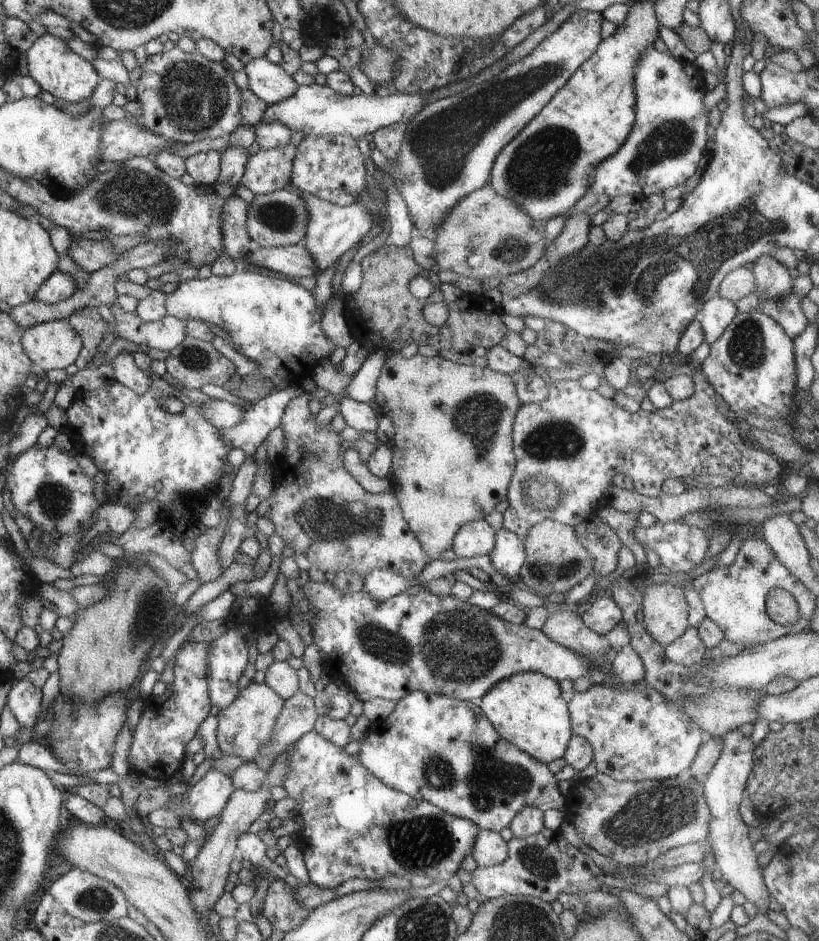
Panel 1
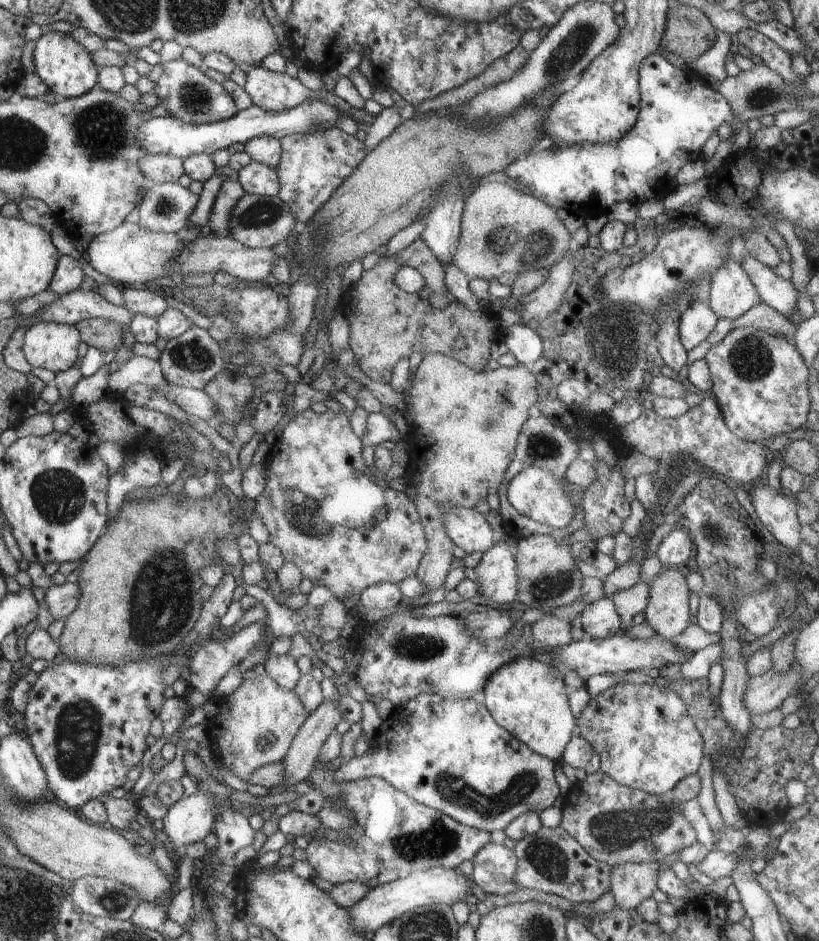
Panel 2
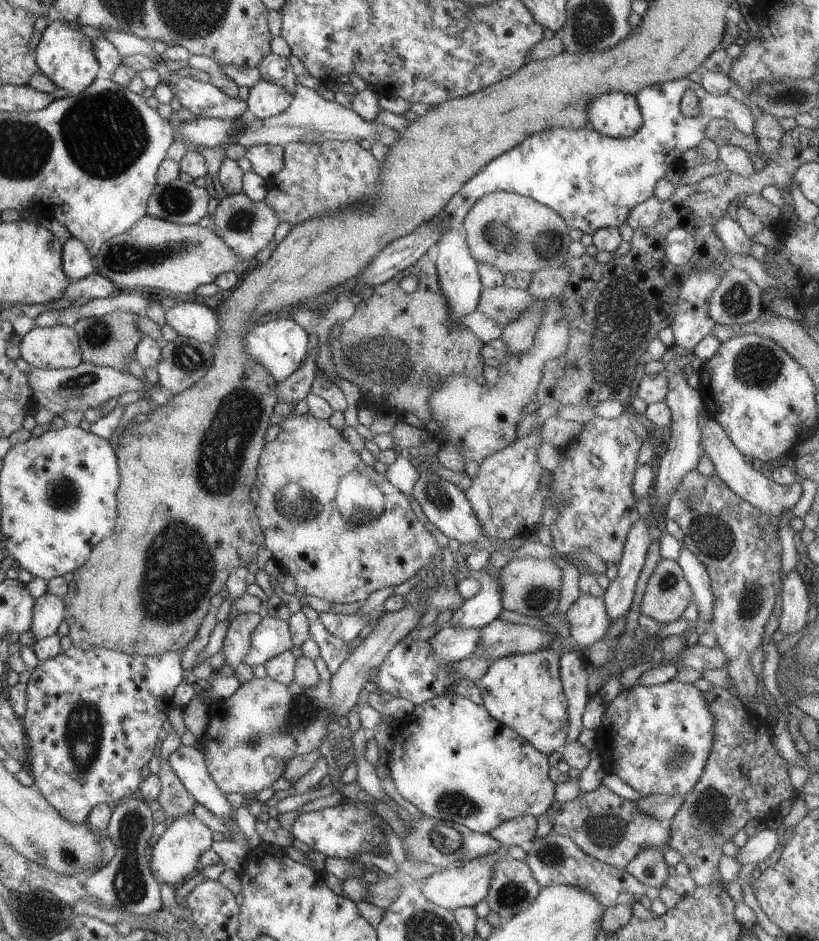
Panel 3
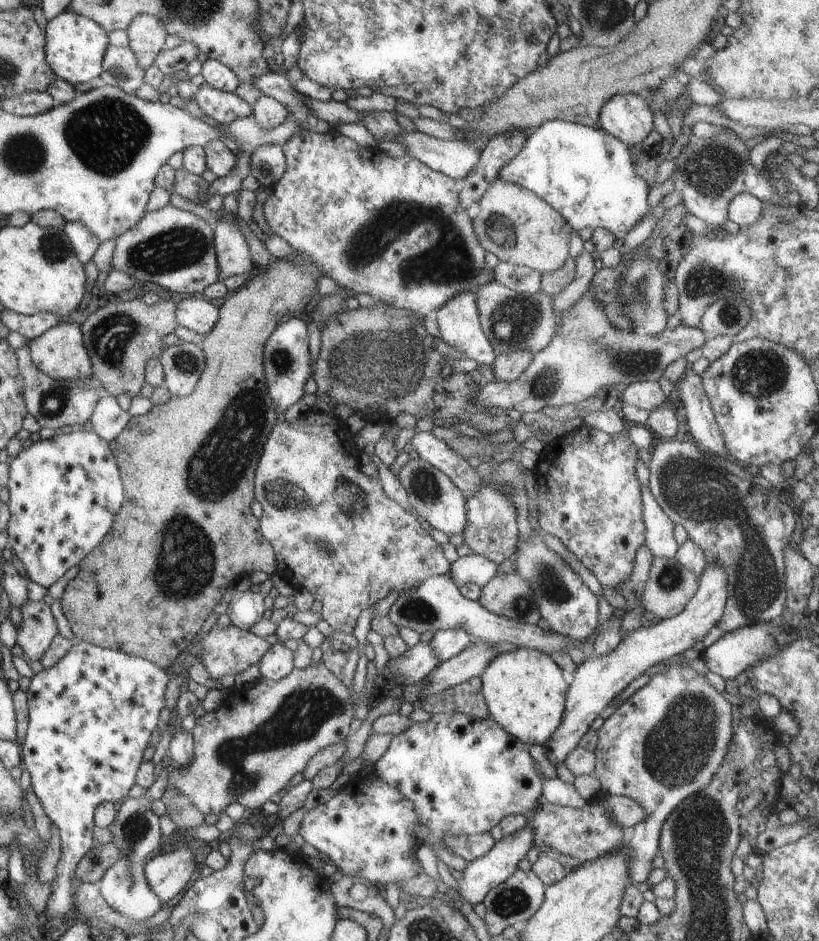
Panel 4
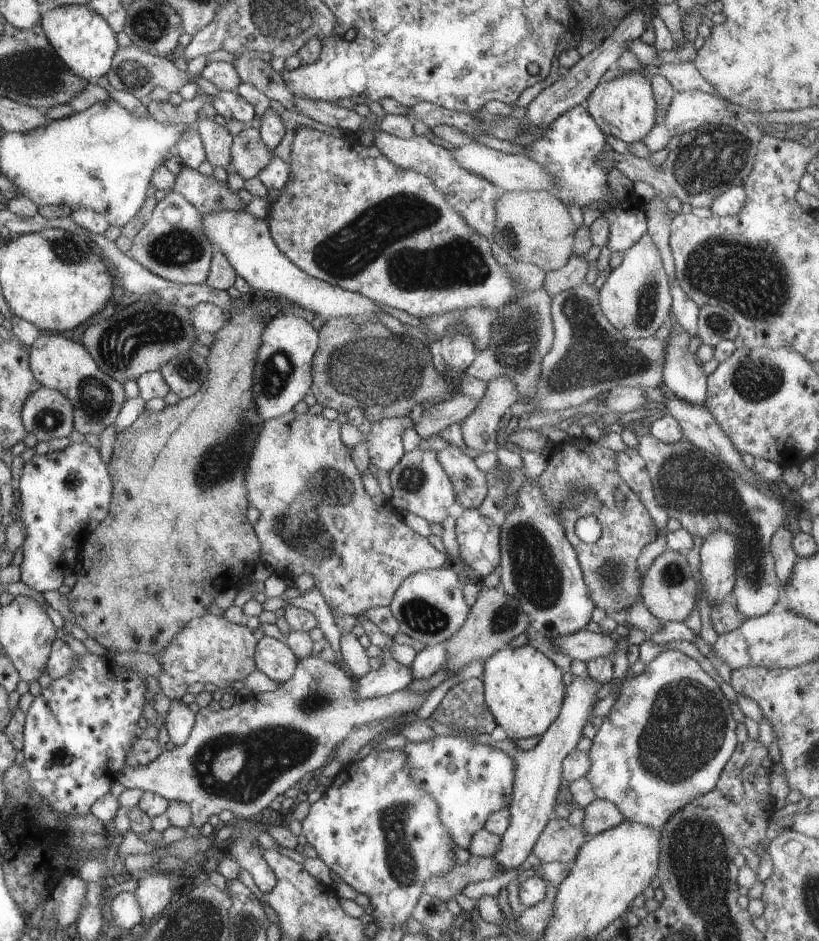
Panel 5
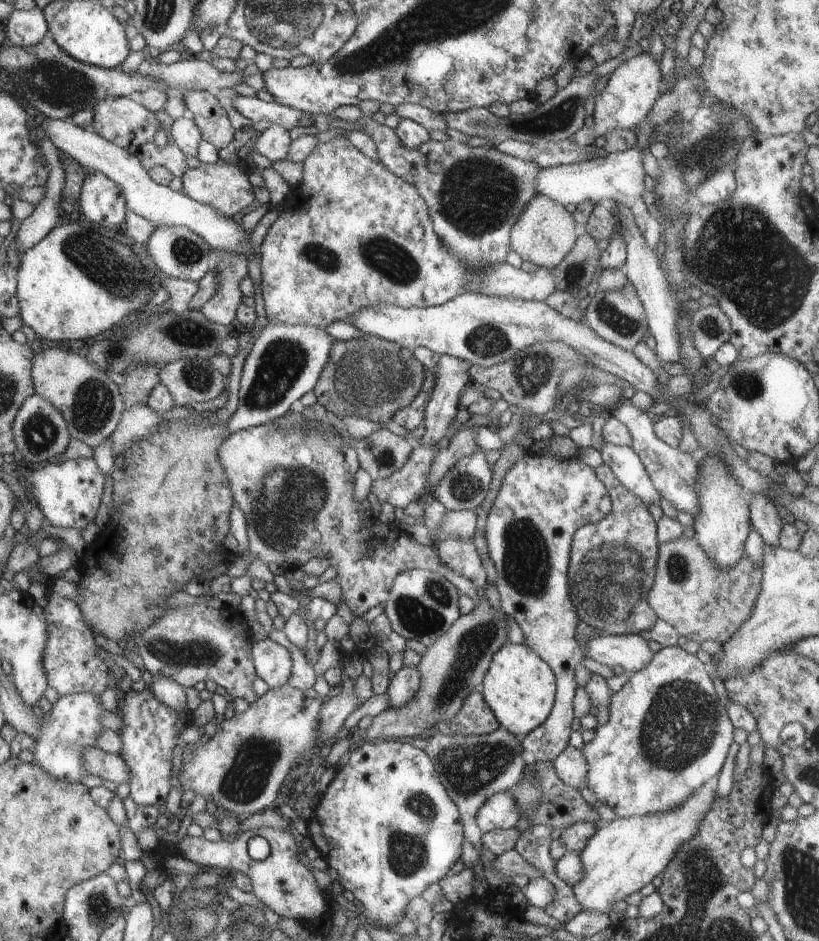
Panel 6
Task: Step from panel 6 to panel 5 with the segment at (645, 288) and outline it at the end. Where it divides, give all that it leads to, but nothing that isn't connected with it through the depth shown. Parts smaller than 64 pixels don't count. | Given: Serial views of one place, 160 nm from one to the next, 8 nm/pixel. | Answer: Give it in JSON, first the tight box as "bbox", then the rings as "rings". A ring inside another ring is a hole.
{"bbox":[663,314,707,405],"rings":[[[674,314],[669,315],[673,322],[669,341],[665,344],[663,382],[682,400],[704,405],[707,395],[707,375],[691,354],[688,345],[691,336],[680,325]]]}

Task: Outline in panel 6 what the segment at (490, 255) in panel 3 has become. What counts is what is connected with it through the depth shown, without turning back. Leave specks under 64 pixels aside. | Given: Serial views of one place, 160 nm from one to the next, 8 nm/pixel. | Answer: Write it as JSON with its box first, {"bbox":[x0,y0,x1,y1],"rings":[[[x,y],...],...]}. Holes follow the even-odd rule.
{"bbox":[511,194,579,268],"rings":[[[538,194],[526,205],[518,222],[512,227],[511,247],[523,260],[538,267],[554,268],[572,250],[579,232],[573,214],[564,205]]]}

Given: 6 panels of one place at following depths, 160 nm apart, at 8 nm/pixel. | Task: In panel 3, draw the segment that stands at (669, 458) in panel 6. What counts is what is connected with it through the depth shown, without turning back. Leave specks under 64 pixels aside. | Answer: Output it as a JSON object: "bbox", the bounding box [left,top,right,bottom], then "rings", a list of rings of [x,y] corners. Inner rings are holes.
{"bbox":[666,470,784,700],"rings":[[[692,470],[686,482],[670,494],[666,517],[678,524],[684,532],[683,545],[702,562],[711,578],[711,589],[714,595],[713,619],[709,631],[717,636],[720,645],[727,656],[726,672],[730,675],[733,691],[750,700],[756,700],[759,678],[754,675],[749,658],[763,642],[764,626],[774,612],[776,598],[783,587],[782,577],[782,547],[778,538],[778,530],[782,528],[784,519],[767,515],[752,503],[744,500],[728,488],[728,485],[716,474],[702,476],[698,470]]]}

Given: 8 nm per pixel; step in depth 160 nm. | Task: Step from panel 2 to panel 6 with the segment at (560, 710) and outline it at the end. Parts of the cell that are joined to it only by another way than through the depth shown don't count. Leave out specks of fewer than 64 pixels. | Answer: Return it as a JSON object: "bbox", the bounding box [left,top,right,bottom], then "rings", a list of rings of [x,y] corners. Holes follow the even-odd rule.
{"bbox":[481,640,555,741],"rings":[[[508,640],[494,653],[481,686],[482,696],[497,721],[519,741],[545,722],[555,703],[554,671],[524,642],[518,644]]]}

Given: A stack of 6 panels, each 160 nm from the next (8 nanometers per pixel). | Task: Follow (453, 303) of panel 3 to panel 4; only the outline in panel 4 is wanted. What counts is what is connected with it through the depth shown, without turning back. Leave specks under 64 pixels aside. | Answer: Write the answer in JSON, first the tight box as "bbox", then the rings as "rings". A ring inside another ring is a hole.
{"bbox":[436,291,496,366],"rings":[[[474,291],[457,294],[439,308],[436,322],[440,337],[463,354],[462,358],[476,360],[478,366],[494,362],[496,354],[482,330]]]}

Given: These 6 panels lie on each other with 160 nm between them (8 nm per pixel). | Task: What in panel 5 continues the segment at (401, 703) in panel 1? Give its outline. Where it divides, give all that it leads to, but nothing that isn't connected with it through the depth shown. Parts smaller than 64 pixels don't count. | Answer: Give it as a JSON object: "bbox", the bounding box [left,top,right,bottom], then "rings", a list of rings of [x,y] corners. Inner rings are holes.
{"bbox":[402,735,515,850],"rings":[[[438,735],[421,743],[410,741],[402,750],[417,783],[437,800],[441,821],[449,828],[455,846],[469,850],[474,836],[484,829],[487,816],[508,808],[515,766],[504,751],[478,744],[473,736],[465,735]]]}

